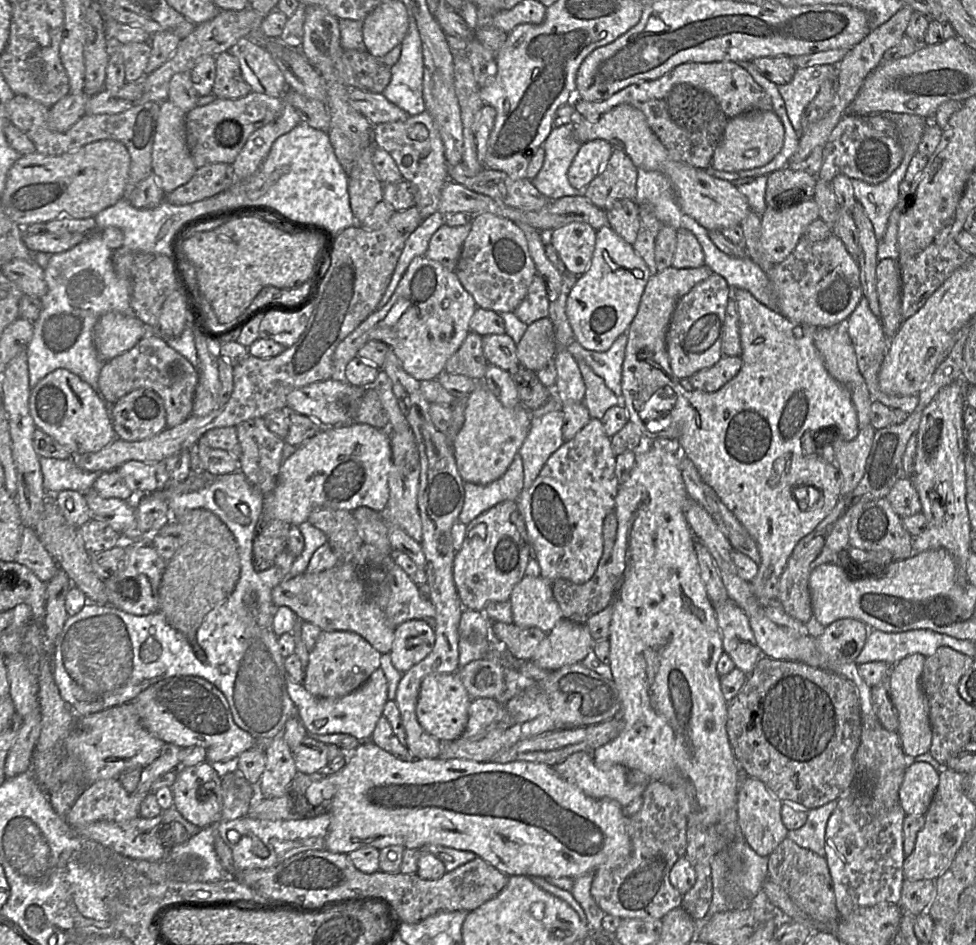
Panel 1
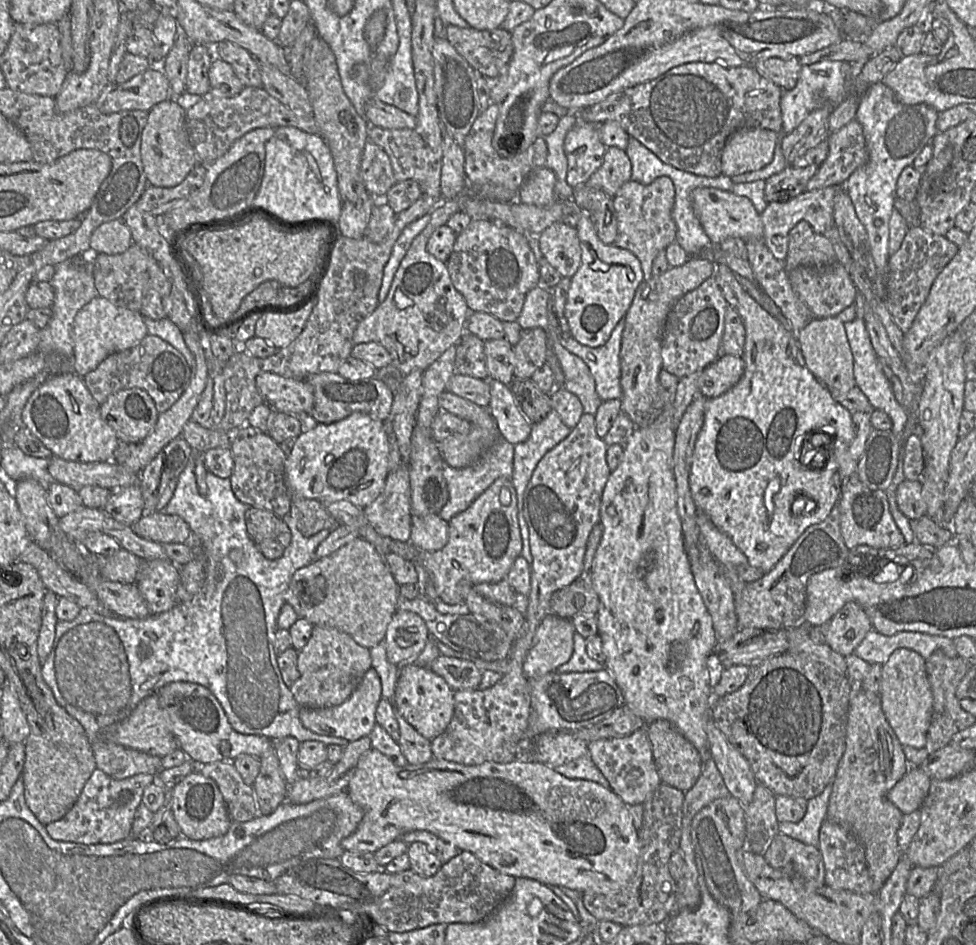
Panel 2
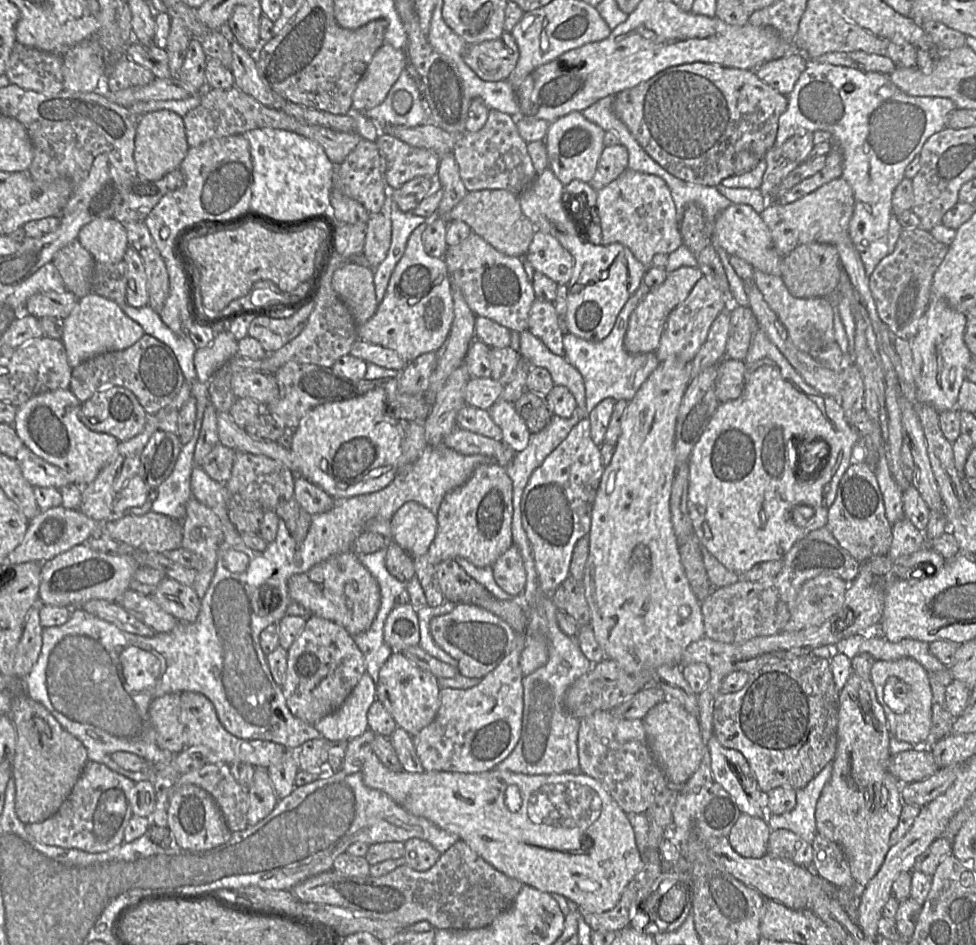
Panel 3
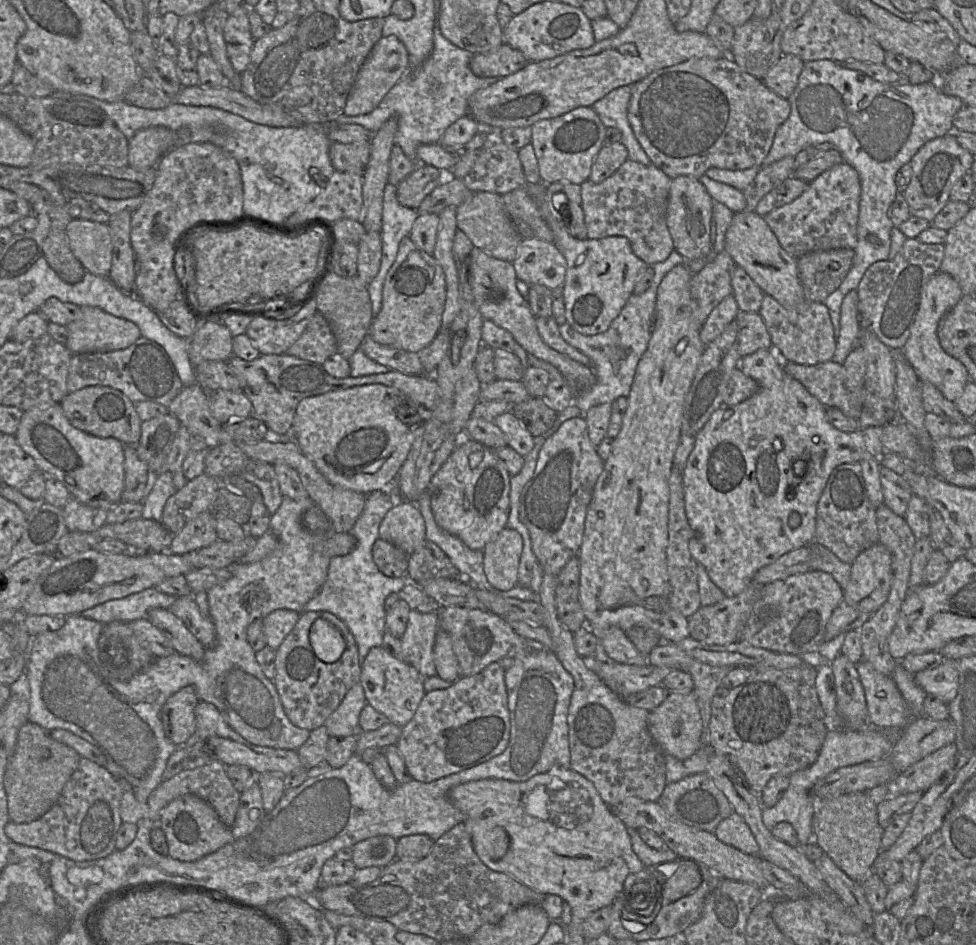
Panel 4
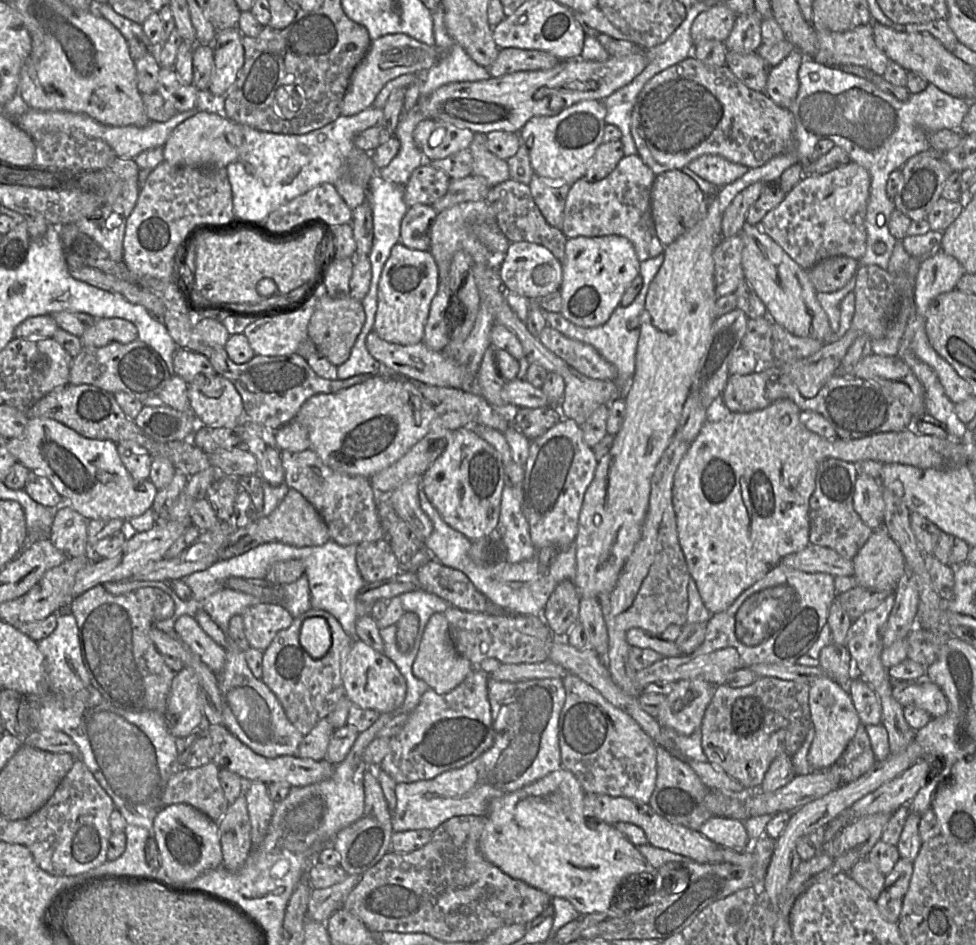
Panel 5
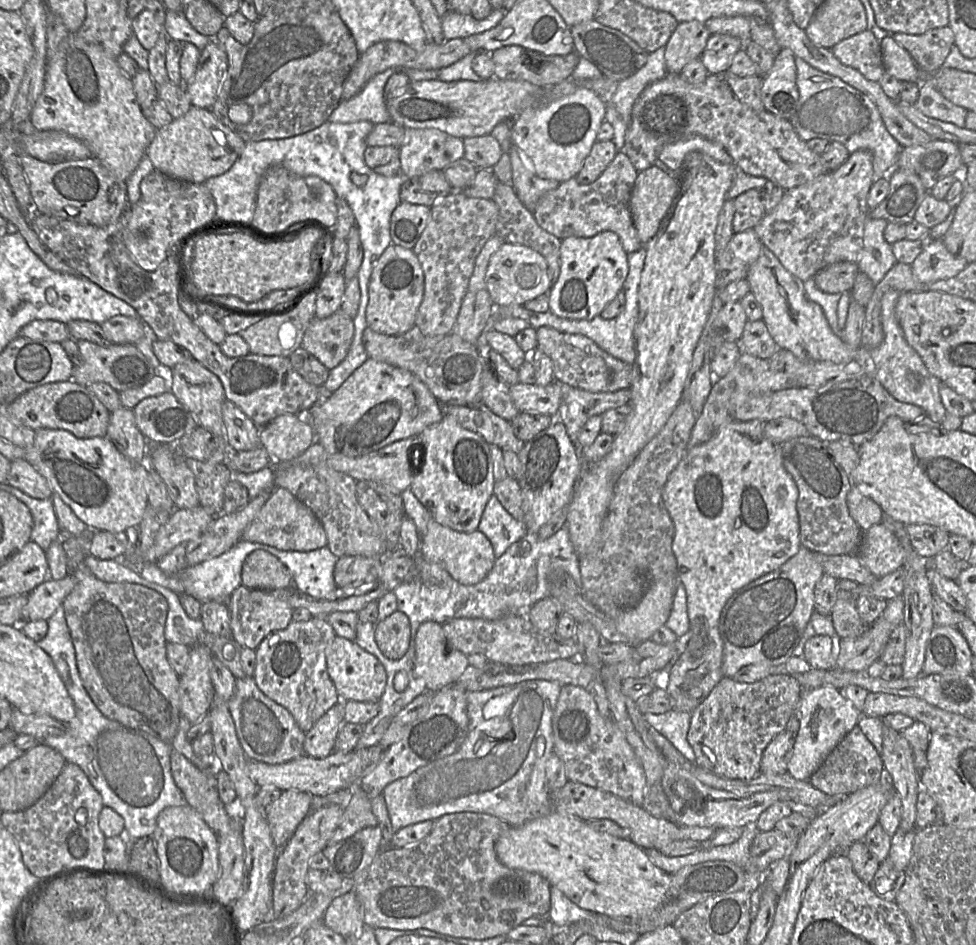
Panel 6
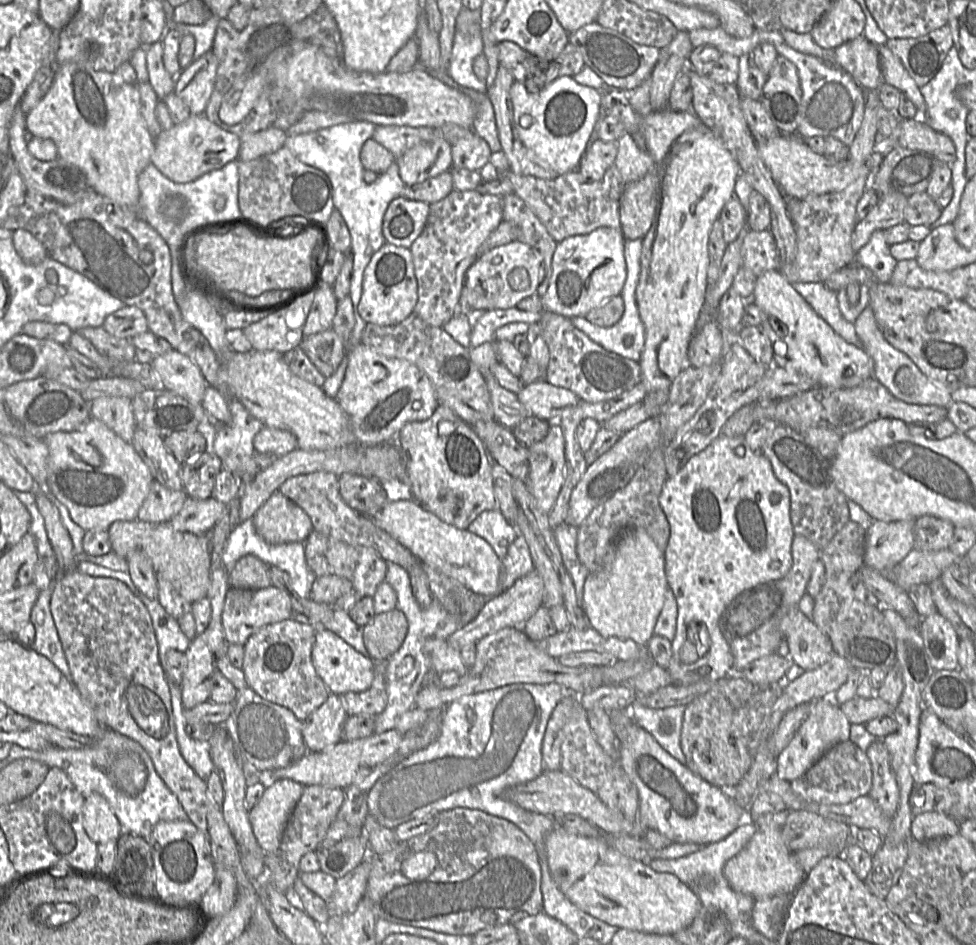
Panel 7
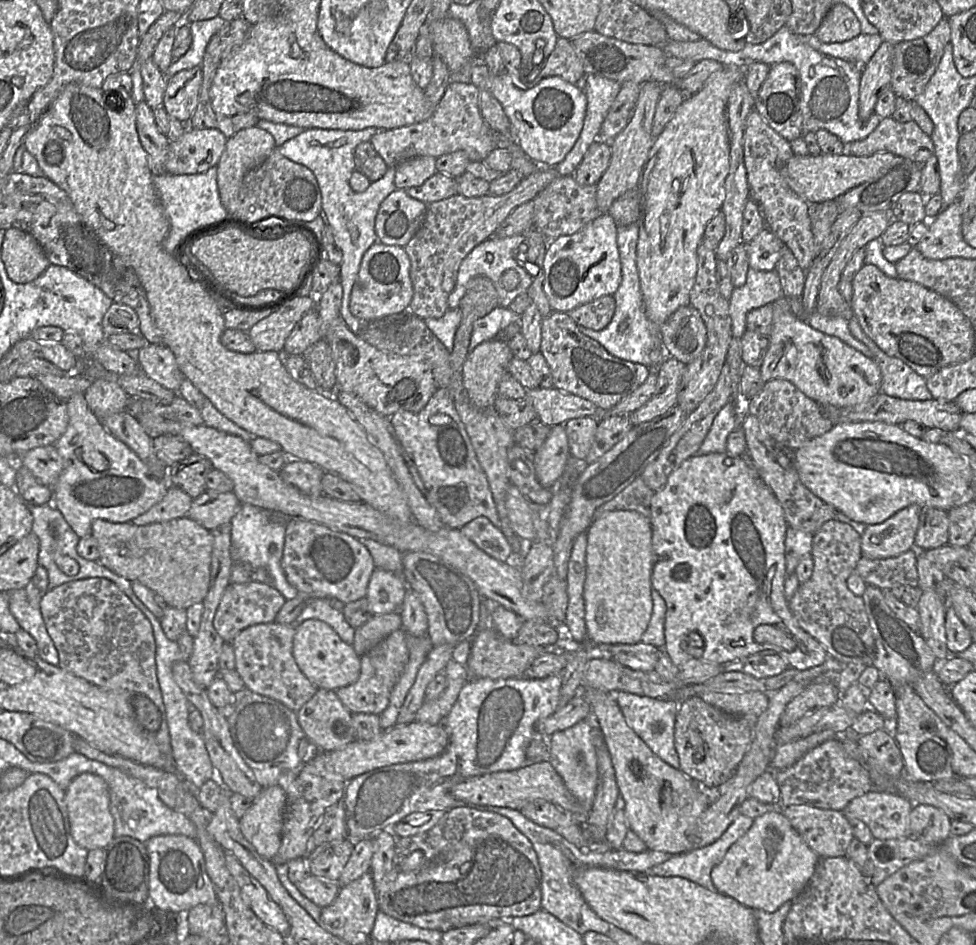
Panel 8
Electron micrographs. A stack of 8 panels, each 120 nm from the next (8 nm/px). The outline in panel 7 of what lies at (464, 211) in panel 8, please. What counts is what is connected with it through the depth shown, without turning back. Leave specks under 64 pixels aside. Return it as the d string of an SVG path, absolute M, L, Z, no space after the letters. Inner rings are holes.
M453 190L444 199L430 204L425 228L409 248L418 286L414 312L424 322L442 328L458 313L466 272L482 244L502 221L503 196Z

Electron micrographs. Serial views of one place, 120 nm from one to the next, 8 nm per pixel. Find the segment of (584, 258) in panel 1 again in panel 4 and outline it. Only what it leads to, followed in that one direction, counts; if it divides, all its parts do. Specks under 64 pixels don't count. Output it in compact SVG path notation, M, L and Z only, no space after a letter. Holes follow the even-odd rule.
M533 238L522 239L512 264L517 279L529 286L539 284L550 289L563 286L566 260L554 243Z

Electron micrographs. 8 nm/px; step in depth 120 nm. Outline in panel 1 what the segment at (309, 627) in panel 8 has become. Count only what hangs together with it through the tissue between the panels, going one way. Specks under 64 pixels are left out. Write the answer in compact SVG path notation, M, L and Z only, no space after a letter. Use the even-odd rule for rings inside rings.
M456 673L428 675L422 681L419 691L416 705L417 720L427 733L441 742L459 739L468 721L471 699Z

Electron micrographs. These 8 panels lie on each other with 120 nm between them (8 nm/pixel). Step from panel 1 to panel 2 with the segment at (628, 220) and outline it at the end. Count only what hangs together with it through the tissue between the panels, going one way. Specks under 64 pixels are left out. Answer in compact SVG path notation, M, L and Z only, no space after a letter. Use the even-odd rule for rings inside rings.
M587 184L572 188L574 203L591 218L599 239L607 245L613 245L617 236L613 197Z

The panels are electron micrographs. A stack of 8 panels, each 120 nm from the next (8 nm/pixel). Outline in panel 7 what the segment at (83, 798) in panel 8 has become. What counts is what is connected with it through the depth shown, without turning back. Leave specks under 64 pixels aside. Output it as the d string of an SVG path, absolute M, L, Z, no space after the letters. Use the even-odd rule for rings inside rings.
M101 794L85 797L82 811L83 827L93 842L101 844L120 837L119 821Z

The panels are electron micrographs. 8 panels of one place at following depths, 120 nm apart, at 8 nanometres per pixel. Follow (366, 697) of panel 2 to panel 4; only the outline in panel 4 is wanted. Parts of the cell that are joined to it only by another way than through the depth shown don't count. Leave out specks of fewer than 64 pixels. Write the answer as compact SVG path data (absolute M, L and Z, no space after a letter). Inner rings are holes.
M358 682L346 693L338 708L324 722L329 736L359 735L359 716L366 704L364 689Z

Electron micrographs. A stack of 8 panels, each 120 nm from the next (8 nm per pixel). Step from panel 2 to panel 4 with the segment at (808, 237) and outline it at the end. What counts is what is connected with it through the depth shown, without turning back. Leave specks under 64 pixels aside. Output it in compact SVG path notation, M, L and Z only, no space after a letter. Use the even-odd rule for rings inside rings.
M840 248L811 251L797 258L800 282L807 300L824 302L846 277L855 252Z

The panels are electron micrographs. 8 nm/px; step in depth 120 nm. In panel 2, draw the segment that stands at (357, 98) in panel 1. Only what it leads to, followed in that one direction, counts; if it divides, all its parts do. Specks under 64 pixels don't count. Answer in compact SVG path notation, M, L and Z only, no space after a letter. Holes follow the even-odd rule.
M374 96L366 103L365 117L371 126L385 129L412 129L416 126L416 117Z

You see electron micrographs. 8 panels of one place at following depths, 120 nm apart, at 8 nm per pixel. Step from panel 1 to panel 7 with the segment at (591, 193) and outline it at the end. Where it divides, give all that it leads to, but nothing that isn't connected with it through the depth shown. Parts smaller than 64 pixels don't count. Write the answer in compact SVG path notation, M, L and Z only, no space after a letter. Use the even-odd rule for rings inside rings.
M596 139L587 148L578 173L581 181L593 183L604 175L606 170L615 162L617 155L617 142Z

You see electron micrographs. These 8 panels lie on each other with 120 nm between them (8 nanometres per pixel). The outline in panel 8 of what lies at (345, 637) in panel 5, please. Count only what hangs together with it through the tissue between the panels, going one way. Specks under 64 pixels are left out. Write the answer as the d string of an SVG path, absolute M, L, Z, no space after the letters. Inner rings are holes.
M277 622L256 624L242 630L231 642L235 653L235 671L250 691L275 699L294 712L317 692L315 686L300 670L293 657L296 626Z

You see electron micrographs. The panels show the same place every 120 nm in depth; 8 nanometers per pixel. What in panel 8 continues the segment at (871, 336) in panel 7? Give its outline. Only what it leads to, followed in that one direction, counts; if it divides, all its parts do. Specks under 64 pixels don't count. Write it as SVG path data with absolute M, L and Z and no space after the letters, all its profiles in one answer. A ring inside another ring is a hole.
M853 317L849 323L852 335L864 343L872 352L872 359L881 371L880 392L905 400L929 400L932 394L927 388L926 378L917 374L912 368L898 358L888 356L869 338Z

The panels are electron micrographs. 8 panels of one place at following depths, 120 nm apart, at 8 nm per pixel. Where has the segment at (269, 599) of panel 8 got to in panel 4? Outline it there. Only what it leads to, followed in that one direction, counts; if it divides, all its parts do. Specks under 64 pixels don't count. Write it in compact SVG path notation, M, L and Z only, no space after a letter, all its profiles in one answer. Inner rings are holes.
M288 609L274 610L262 618L267 647L276 651L285 637L292 631L300 613Z

